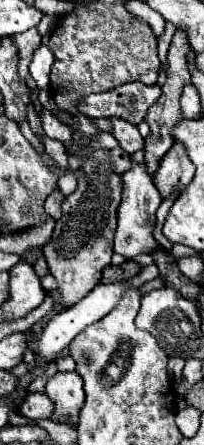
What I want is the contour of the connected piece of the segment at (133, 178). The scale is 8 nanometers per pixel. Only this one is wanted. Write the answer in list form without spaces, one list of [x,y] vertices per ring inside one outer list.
[[[130,155],[130,163],[132,167],[122,175],[124,189],[122,189],[122,203],[118,207],[118,229],[114,235],[114,253],[120,253],[126,259],[140,253],[150,253],[160,247],[152,235],[152,229],[156,225],[156,209],[162,203],[160,193],[152,183],[152,175],[146,169],[146,163],[134,161],[132,155]]]

